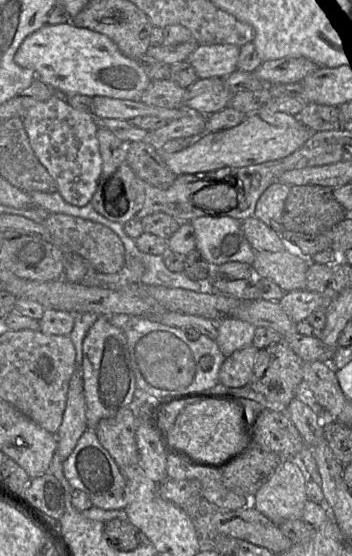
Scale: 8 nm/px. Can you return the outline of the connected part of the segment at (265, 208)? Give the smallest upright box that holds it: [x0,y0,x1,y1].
[254,181,291,233]

